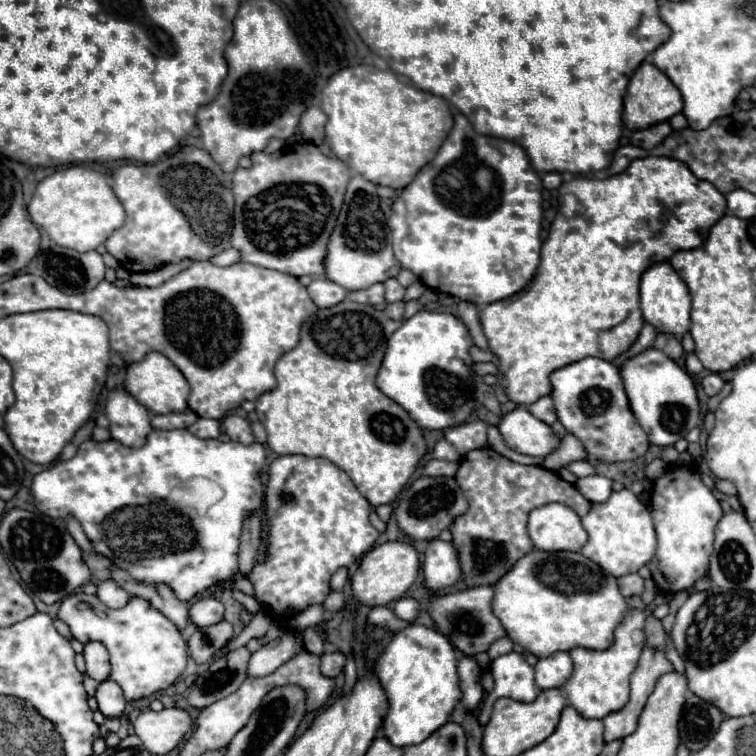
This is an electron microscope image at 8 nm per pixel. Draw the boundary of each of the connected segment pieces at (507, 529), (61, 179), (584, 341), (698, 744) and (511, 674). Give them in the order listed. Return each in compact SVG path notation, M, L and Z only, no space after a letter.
M490 446L472 450L462 458L456 472L456 482L464 492L468 510L454 518L450 532L454 536L452 544L458 552L466 588L494 586L506 572L512 570L512 566L522 556L534 550L534 544L530 538L526 538L526 522L530 510L550 502L560 502L572 508L578 516L584 516L592 506L592 502L588 502L556 472L542 466L516 464Z
M68 166L64 170L50 174L48 178L44 178L36 186L36 192L28 204L28 212L30 212L32 222L38 228L42 228L58 246L80 250L80 252L96 250L100 244L104 244L108 240L108 236L114 230L118 230L124 224L124 218L126 218L120 200L116 198L112 188L106 184L106 176L92 168L84 168L84 166Z
M644 156L644 158L636 158L630 162L630 166L622 172L622 174L616 174L616 176L610 176L610 178L572 178L570 182L564 182L559 193L574 194L578 198L578 202L584 206L584 212L582 216L572 216L572 218L566 218L564 214L558 214L556 220L552 222L550 226L550 236L546 238L546 242L542 244L542 252L540 252L540 262L542 262L542 276L540 276L540 266L538 266L538 274L532 278L530 286L526 286L526 290L522 290L515 295L506 298L504 300L498 300L498 302L492 302L488 306L484 306L484 310L480 312L480 322L482 322L482 330L490 342L490 350L498 356L500 360L500 372L504 374L504 388L506 388L506 394L510 396L512 402L516 404L532 404L536 402L538 398L546 396L552 392L552 382L550 382L550 374L554 370L558 370L560 366L568 366L572 362L576 362L576 358L586 358L586 356L596 356L596 358L616 358L620 356L622 352L626 352L634 340L638 338L640 334L640 328L644 324L642 320L642 314L638 310L638 300L640 300L640 294L638 294L638 288L640 288L640 278L642 274L654 266L654 264L660 264L660 262L668 262L670 256L676 252L676 250L692 250L692 248L698 248L700 244L704 244L706 240L706 234L708 230L726 214L726 198L724 194L720 194L716 190L716 186L712 186L710 182L704 182L700 178L696 178L692 174L692 170L680 162L680 160L674 160L674 158L666 158L666 156Z
M688 694L680 720L680 738L690 752L702 750L716 734L722 720L724 714L716 706L700 700L694 694Z
M510 652L496 658L490 670L494 676L494 690L480 704L478 720L482 726L488 722L492 706L498 698L506 696L518 702L534 702L540 694L534 684L534 668L518 652Z

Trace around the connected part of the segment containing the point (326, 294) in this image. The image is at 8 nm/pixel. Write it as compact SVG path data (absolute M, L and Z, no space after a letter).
M314 278L308 286L308 294L318 308L324 308L324 306L334 306L336 302L342 302L348 290L328 278Z

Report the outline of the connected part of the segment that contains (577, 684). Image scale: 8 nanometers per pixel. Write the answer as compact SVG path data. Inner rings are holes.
M628 610L632 614L626 614L622 626L616 630L616 640L608 650L594 652L584 648L570 650L570 656L574 660L574 674L566 682L564 692L568 698L568 704L578 710L584 718L596 718L602 720L604 716L622 710L628 704L628 682L632 676L632 670L636 670L640 652L644 648L644 618L646 612L640 610Z

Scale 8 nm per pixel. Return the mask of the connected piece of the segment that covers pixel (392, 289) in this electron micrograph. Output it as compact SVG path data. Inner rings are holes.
M388 278L384 282L384 288L386 288L386 302L398 302L404 298L404 288L398 284L396 278Z

